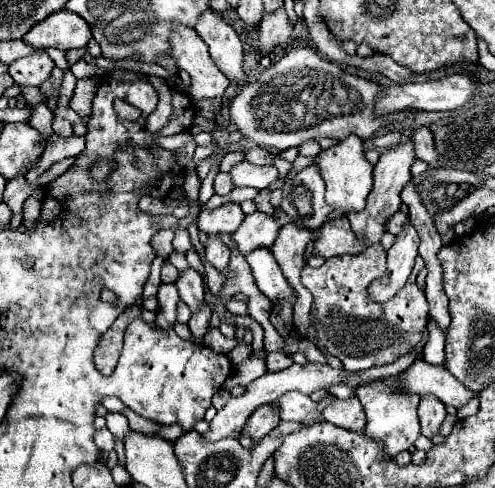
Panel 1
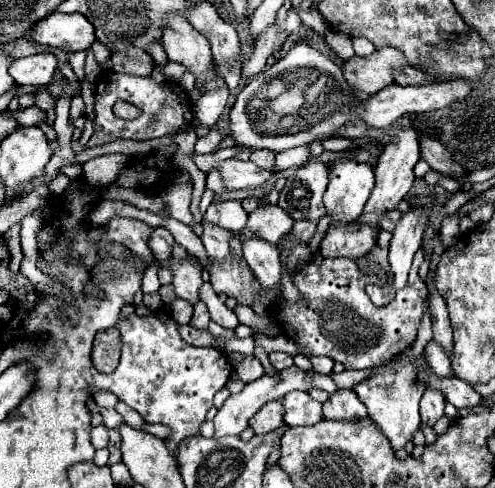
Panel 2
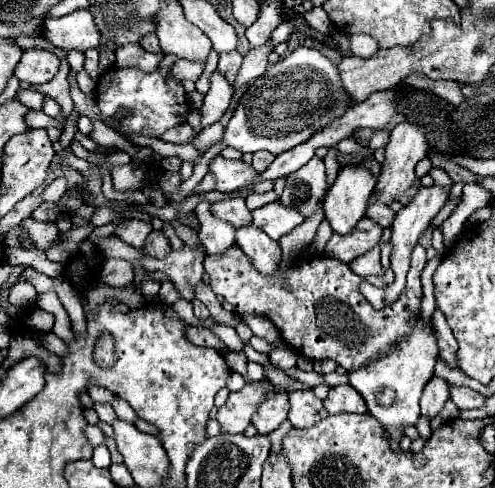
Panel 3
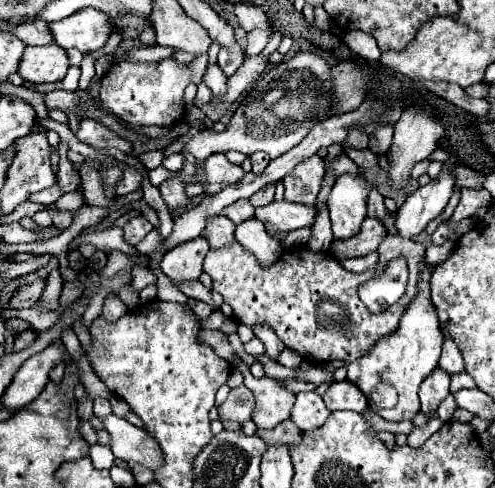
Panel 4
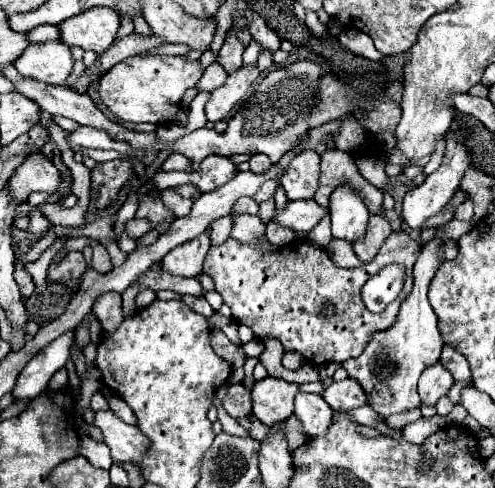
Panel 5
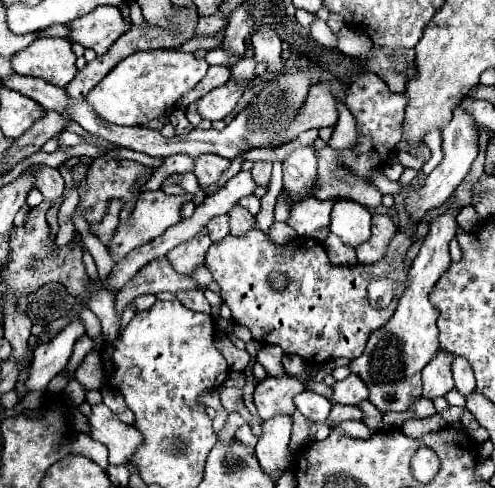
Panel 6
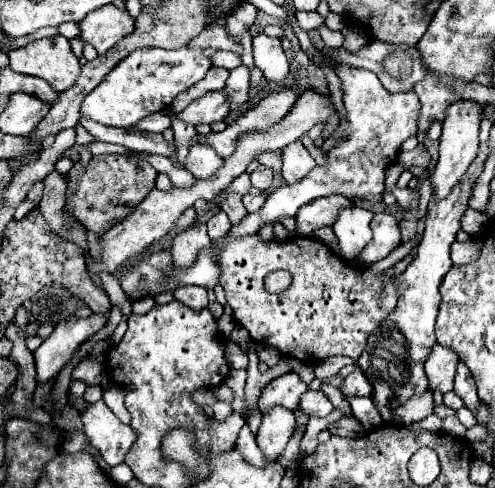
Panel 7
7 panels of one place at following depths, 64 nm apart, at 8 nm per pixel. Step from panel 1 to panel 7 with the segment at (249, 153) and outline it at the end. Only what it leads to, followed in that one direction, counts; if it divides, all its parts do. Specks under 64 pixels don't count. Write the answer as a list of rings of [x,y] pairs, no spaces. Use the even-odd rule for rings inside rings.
[[[258,166],[258,168],[250,174],[250,178],[252,178],[252,186],[264,192],[264,190],[268,190],[270,184],[272,184],[272,170],[270,170],[268,166]]]

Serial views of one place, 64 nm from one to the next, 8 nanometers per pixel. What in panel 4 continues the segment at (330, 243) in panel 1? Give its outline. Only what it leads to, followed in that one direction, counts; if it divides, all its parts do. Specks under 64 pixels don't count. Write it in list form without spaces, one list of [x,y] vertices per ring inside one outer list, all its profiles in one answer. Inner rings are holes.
[[[366,218],[356,236],[346,238],[346,240],[334,240],[330,246],[330,252],[334,252],[334,258],[338,258],[338,260],[366,256],[366,254],[378,250],[384,236],[386,236],[384,224],[376,218]]]

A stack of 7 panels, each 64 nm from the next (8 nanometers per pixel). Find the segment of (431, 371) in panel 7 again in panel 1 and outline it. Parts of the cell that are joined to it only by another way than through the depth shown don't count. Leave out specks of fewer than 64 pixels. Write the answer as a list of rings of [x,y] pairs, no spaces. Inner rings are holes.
[[[428,396],[428,400],[420,400],[418,416],[420,416],[420,424],[422,424],[422,434],[426,438],[432,438],[438,434],[442,422],[446,418],[446,408],[444,408],[444,404],[440,404],[440,400],[436,400],[434,396]]]

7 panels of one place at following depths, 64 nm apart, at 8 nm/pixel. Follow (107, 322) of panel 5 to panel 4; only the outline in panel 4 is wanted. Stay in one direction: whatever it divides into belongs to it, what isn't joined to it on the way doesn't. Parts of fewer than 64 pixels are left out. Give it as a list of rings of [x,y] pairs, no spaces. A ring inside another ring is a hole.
[[[108,296],[104,302],[104,310],[102,314],[106,316],[106,320],[118,320],[120,316],[124,316],[128,312],[128,307],[118,298],[118,296]]]

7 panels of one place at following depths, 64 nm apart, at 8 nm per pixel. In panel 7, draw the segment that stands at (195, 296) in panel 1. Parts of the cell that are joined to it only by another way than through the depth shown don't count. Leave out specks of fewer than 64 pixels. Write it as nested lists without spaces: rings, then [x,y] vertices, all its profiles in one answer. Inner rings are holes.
[[[198,224],[182,234],[176,236],[174,244],[172,244],[172,260],[174,260],[174,266],[176,268],[188,268],[194,264],[196,256],[200,250],[208,248],[210,246],[210,238],[206,234],[206,224]]]

